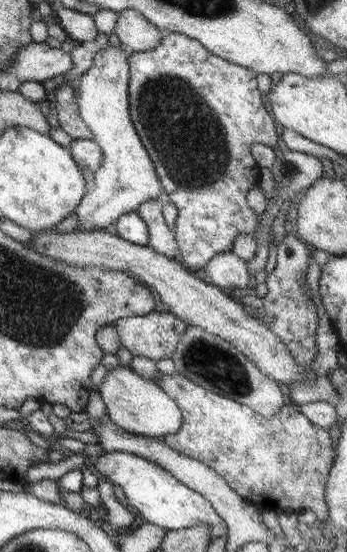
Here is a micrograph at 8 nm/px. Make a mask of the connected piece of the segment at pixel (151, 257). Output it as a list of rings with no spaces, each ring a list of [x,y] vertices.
[[[76,229],[70,233],[61,234],[55,230],[36,233],[32,241],[26,244],[50,259],[65,262],[77,267],[101,266],[109,270],[126,272],[147,285],[152,293],[169,308],[169,313],[185,321],[189,326],[195,325],[219,338],[225,339],[245,354],[259,370],[267,376],[287,385],[303,381],[301,369],[295,363],[281,338],[269,330],[262,320],[249,316],[248,308],[237,303],[228,292],[221,290],[205,280],[195,277],[193,271],[186,269],[179,258],[169,259],[165,255],[154,252],[148,246],[137,246],[120,239],[117,235],[104,233],[103,230]]]

